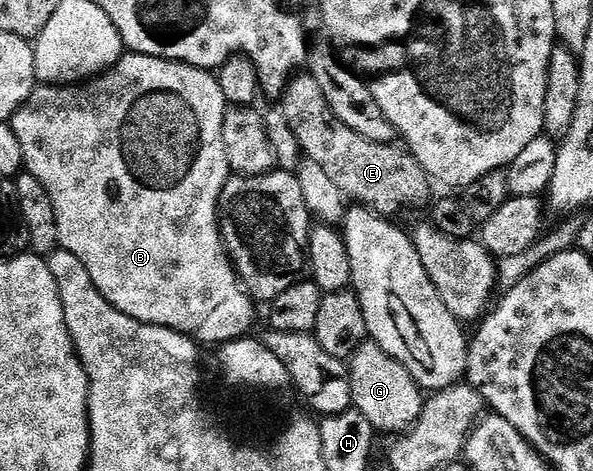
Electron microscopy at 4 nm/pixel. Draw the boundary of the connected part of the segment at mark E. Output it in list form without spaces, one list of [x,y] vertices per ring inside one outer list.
[[[308,71],[294,76],[285,86],[279,108],[283,115],[287,115],[291,131],[295,131],[302,154],[319,163],[350,202],[365,206],[380,217],[397,219],[400,213],[417,209],[428,199],[430,182],[408,149],[397,143],[371,143],[371,139],[355,135],[347,123],[339,123],[339,119],[335,119],[335,111],[327,107],[327,99],[323,99],[319,83],[315,83]]]

